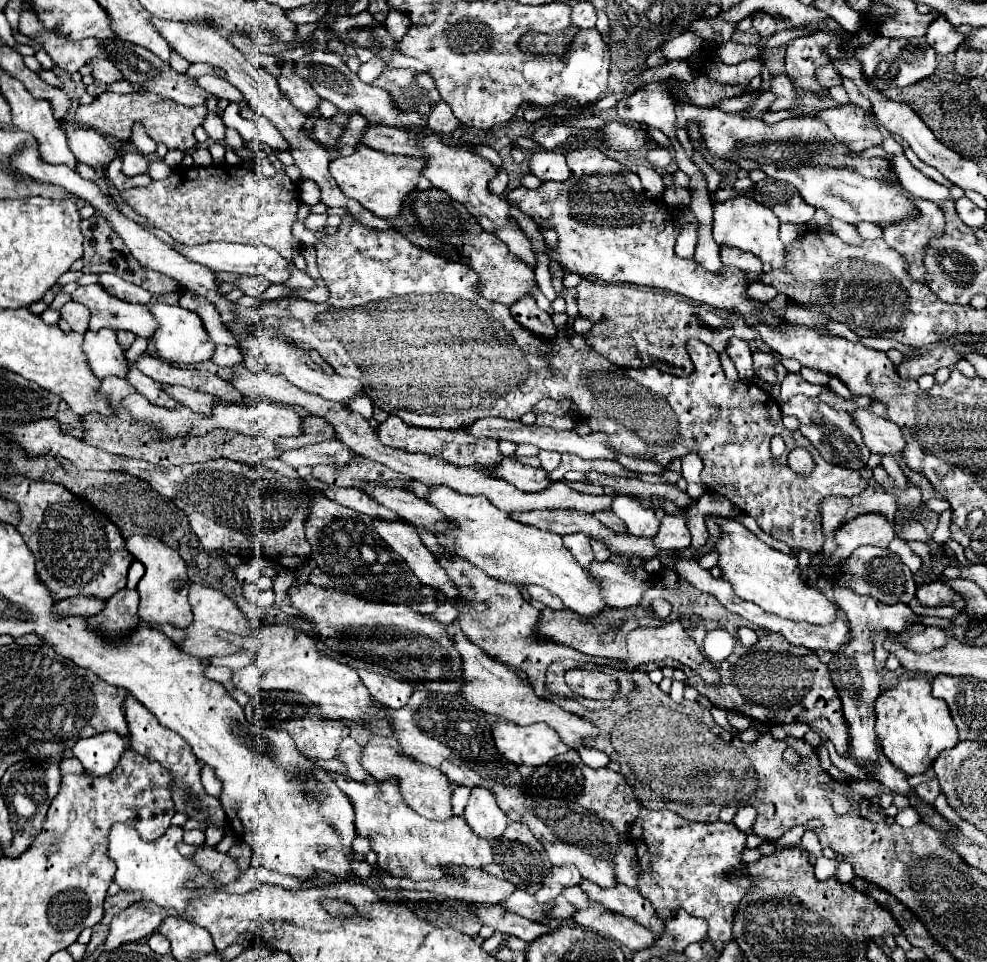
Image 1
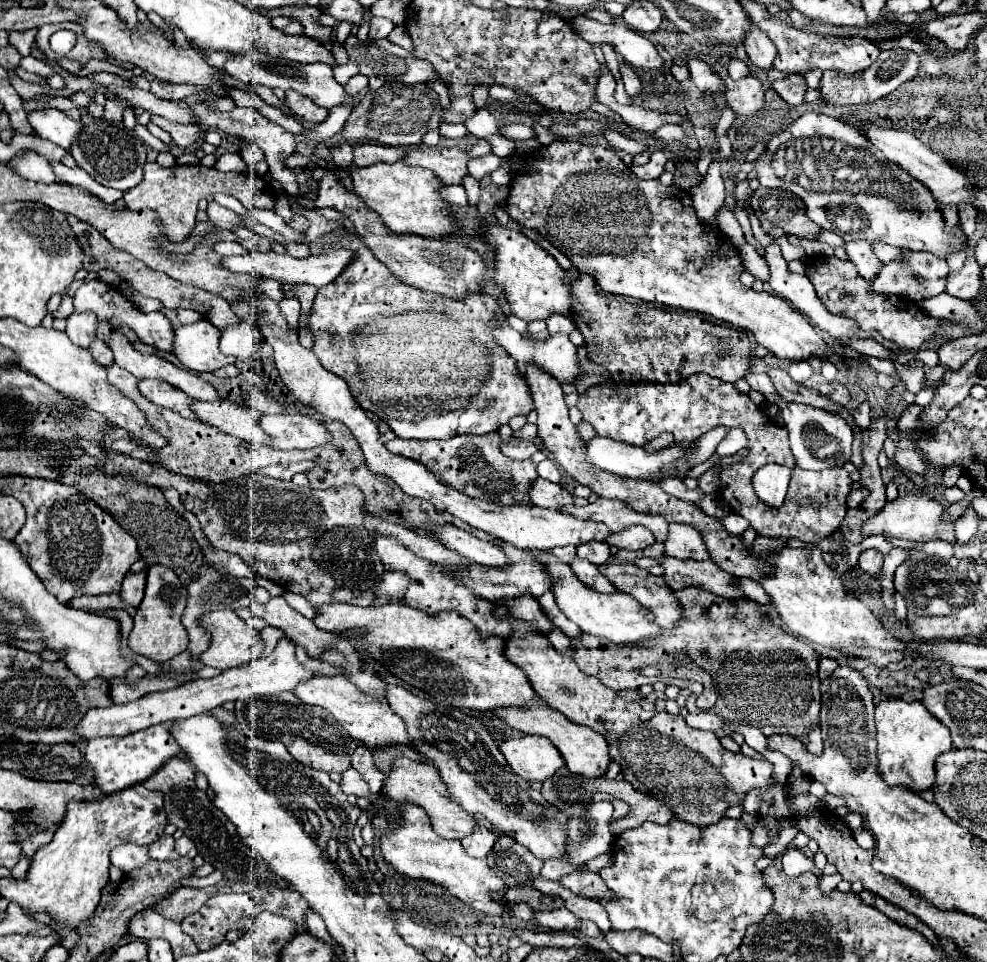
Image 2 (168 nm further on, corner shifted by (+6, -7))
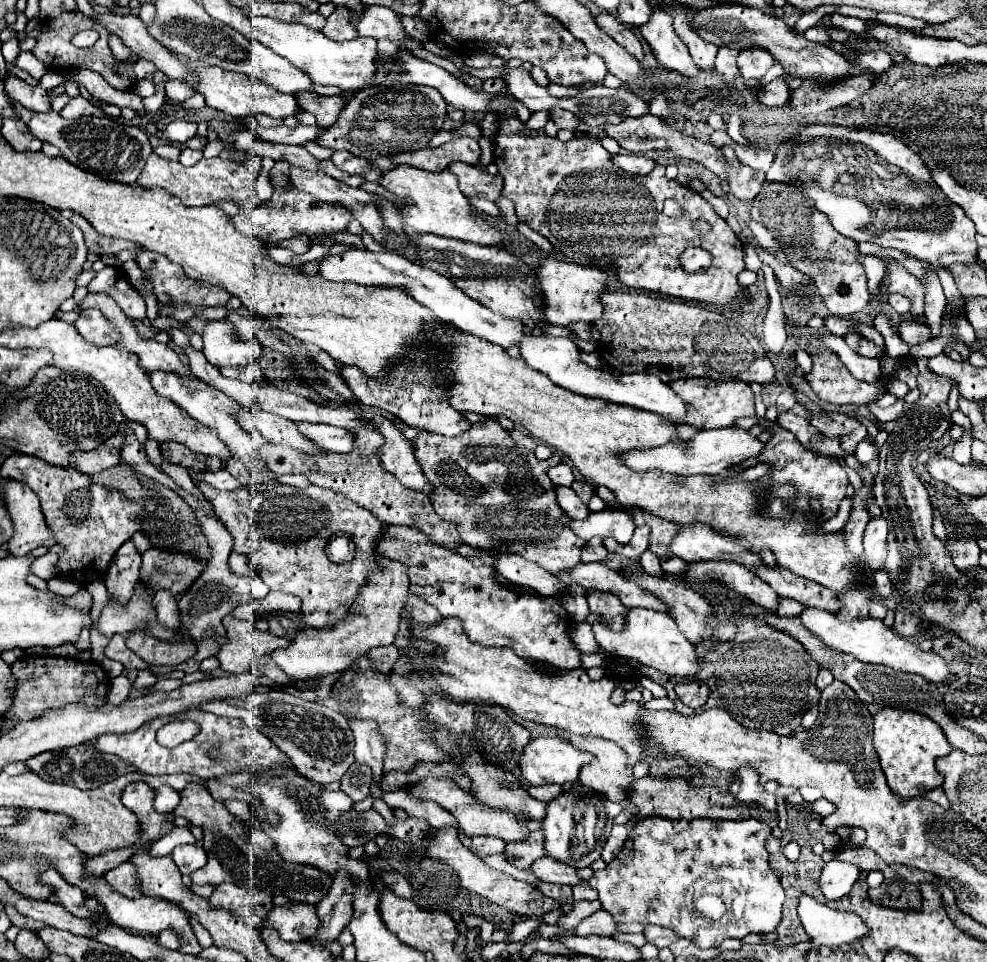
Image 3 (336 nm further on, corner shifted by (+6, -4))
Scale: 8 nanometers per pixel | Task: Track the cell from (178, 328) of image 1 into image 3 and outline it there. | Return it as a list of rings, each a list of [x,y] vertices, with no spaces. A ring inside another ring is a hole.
[[[209,321],[203,327],[203,355],[217,369],[227,365],[247,365],[263,355],[263,345],[257,339],[237,339],[233,325],[227,325],[227,321]]]

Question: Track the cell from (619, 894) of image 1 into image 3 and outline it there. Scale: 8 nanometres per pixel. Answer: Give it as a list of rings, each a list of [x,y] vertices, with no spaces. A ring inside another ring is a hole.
[[[541,857],[533,863],[533,869],[531,873],[535,873],[541,881],[547,881],[547,883],[557,883],[557,885],[579,885],[583,883],[583,879],[577,875],[577,869],[575,867],[567,867],[567,865],[561,865],[557,861],[553,861],[551,857]]]

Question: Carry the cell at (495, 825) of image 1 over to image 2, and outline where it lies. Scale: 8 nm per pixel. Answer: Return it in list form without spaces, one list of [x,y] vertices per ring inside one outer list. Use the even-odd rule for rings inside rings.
[[[479,826],[473,834],[465,836],[461,840],[461,844],[463,844],[463,848],[465,848],[465,852],[469,856],[473,856],[473,858],[485,858],[491,852],[495,840],[497,840],[497,836],[493,832],[489,832],[485,826]]]

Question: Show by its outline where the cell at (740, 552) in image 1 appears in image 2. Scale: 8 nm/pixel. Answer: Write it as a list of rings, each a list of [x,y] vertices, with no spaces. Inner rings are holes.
[[[783,548],[779,554],[763,558],[775,564],[777,576],[761,584],[777,604],[785,630],[793,636],[803,636],[829,650],[841,650],[851,644],[879,650],[905,650],[905,644],[883,626],[879,608],[875,608],[879,598],[867,600],[863,594],[851,594],[843,584],[843,576],[823,562],[819,548]]]

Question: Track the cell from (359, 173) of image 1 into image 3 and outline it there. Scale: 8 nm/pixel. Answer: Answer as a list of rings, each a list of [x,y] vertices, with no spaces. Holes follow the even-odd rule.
[[[395,165],[393,169],[383,171],[379,185],[385,187],[399,203],[403,199],[411,199],[413,205],[403,205],[399,209],[399,215],[403,219],[403,229],[409,237],[419,237],[423,233],[471,241],[479,245],[497,245],[501,241],[501,233],[493,227],[489,227],[485,221],[477,221],[479,215],[465,199],[465,195],[457,187],[457,177],[451,171],[421,171],[411,165]]]

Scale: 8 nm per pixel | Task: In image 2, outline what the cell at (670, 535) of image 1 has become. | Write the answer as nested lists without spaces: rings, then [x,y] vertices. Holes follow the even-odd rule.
[[[689,524],[669,526],[669,536],[665,540],[665,554],[679,560],[687,560],[687,558],[707,560],[709,558],[703,536],[699,534],[699,530],[691,528]]]

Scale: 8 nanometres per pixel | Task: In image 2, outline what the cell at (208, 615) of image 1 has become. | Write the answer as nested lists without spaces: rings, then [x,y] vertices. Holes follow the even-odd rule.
[[[215,610],[207,612],[201,618],[201,626],[213,634],[213,642],[207,652],[201,654],[201,662],[205,666],[213,666],[217,670],[229,670],[233,666],[241,666],[245,662],[253,662],[259,658],[259,652],[263,652],[265,644],[257,630],[253,630],[247,622],[243,622],[233,610]]]

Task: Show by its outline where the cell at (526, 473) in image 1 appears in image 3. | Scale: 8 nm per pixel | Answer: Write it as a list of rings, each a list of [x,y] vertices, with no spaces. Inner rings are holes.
[[[555,487],[555,495],[557,495],[557,503],[559,507],[573,519],[585,519],[589,515],[587,505],[581,503],[581,499],[577,497],[577,493],[571,487]]]

